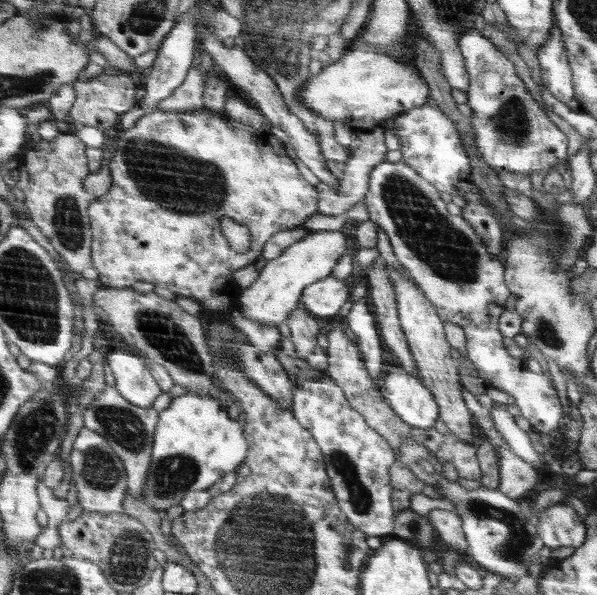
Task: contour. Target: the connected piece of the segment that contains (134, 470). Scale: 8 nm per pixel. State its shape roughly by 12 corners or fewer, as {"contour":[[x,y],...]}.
{"contour":[[107,385],[85,426],[126,466],[127,494],[141,498],[159,412]]}

